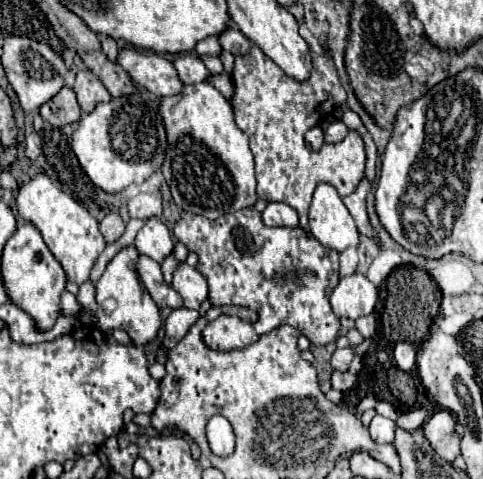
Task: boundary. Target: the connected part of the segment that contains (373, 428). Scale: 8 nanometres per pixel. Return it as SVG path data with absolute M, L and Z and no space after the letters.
M376 414L376 416L372 418L368 430L370 430L370 436L372 436L372 440L374 440L376 444L390 444L390 442L394 440L396 424L394 424L392 420Z

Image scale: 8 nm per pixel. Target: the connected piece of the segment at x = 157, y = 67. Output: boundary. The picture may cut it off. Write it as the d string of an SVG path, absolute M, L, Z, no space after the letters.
M124 46L118 50L118 64L138 86L150 90L156 96L172 96L182 90L182 82L172 62L160 54Z

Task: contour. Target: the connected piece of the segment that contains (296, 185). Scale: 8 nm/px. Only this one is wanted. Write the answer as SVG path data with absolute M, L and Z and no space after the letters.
M252 46L248 54L244 56L236 56L234 62L234 70L232 70L232 84L234 84L234 94L230 98L230 106L234 110L236 116L236 124L240 130L244 130L244 134L250 138L250 150L254 154L254 162L256 162L256 180L258 180L258 198L266 200L266 202L284 202L288 206L292 206L298 212L300 218L300 228L308 230L308 206L312 200L312 192L320 182L328 182L332 184L340 198L352 194L358 186L358 182L364 176L364 162L366 162L366 152L364 152L364 144L360 134L350 132L342 142L336 144L324 144L318 152L310 150L304 142L304 134L306 130L317 125L322 119L316 119L316 110L322 110L324 102L331 107L340 106L346 102L347 94L336 66L332 64L332 56L328 56L328 52L312 52L312 72L310 78L304 82L298 82L290 76L286 76L282 72L280 66L276 66L258 46Z

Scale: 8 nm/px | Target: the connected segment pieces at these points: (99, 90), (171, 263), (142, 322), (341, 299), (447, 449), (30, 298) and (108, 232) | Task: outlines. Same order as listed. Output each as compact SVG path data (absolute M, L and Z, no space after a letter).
M90 70L76 74L74 92L78 96L78 104L80 104L82 112L92 112L92 108L96 108L96 104L112 100L106 86Z
M168 256L169 258L166 258L162 264L161 269L164 277L164 281L170 285L173 277L173 272L176 269L176 266L178 266L178 260L176 258L171 258L173 256Z
M134 246L124 248L116 258L110 260L110 264L106 266L106 272L100 276L96 284L96 302L98 302L96 318L98 318L98 328L102 332L120 328L128 332L128 336L132 338L136 346L146 346L158 336L160 310L156 302L150 298L150 294L144 290L136 274L136 268L134 268L136 260L138 260L138 252Z
M360 272L340 278L340 284L330 296L332 310L340 318L356 320L372 314L378 300L378 288Z
M442 410L442 412L436 412L422 426L424 436L430 442L432 450L448 462L452 462L460 454L460 448L458 448L460 436L454 432L452 424L454 424L454 416L448 410Z
M30 222L22 224L16 230L16 234L6 242L2 256L2 278L12 304L16 304L20 310L30 314L38 330L44 332L54 328L56 320L60 318L60 298L66 292L68 278L60 262L52 256L52 252L44 244L34 224Z
M116 212L106 214L106 218L100 222L100 232L102 232L102 236L106 238L108 244L116 242L116 240L124 234L124 228L126 228L126 226L124 226L122 218L120 218Z

